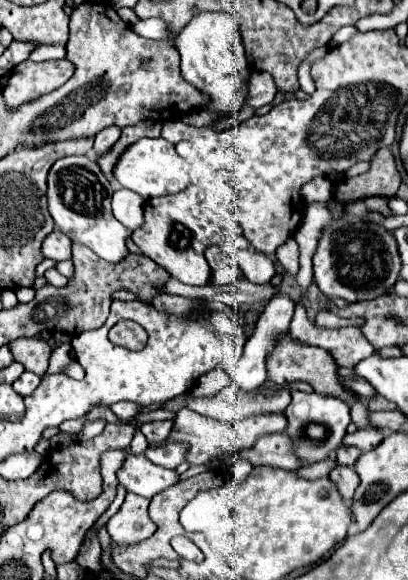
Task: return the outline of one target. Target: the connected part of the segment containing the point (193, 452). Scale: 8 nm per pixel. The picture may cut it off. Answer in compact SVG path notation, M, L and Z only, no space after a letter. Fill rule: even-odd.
M181 408L173 420L173 428L169 432L171 442L179 442L187 448L185 460L189 464L209 464L213 458L221 456L223 452L241 452L245 448L253 448L253 444L273 432L283 432L287 428L287 418L283 412L279 414L259 414L259 416L249 416L237 422L217 422L213 418L201 416L189 408Z

